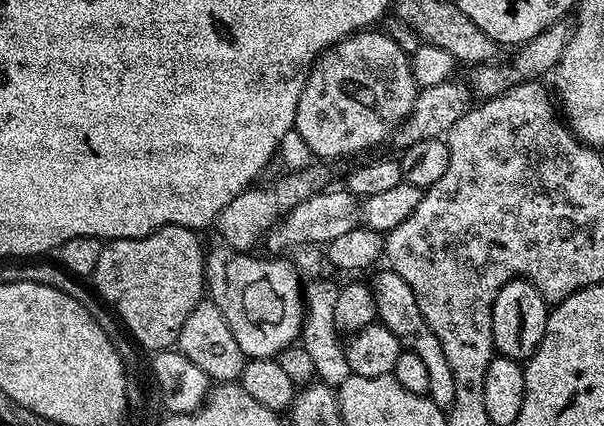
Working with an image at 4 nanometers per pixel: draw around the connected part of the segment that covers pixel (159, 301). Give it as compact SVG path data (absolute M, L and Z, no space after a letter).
M163 226L159 230L153 230L144 238L117 238L108 241L104 245L100 258L97 259L97 268L93 275L93 286L104 303L117 315L118 321L123 322L131 329L131 334L150 352L158 352L174 347L181 336L181 328L185 328L185 320L189 320L189 312L197 308L197 304L205 298L205 246L199 243L200 235L188 226Z

